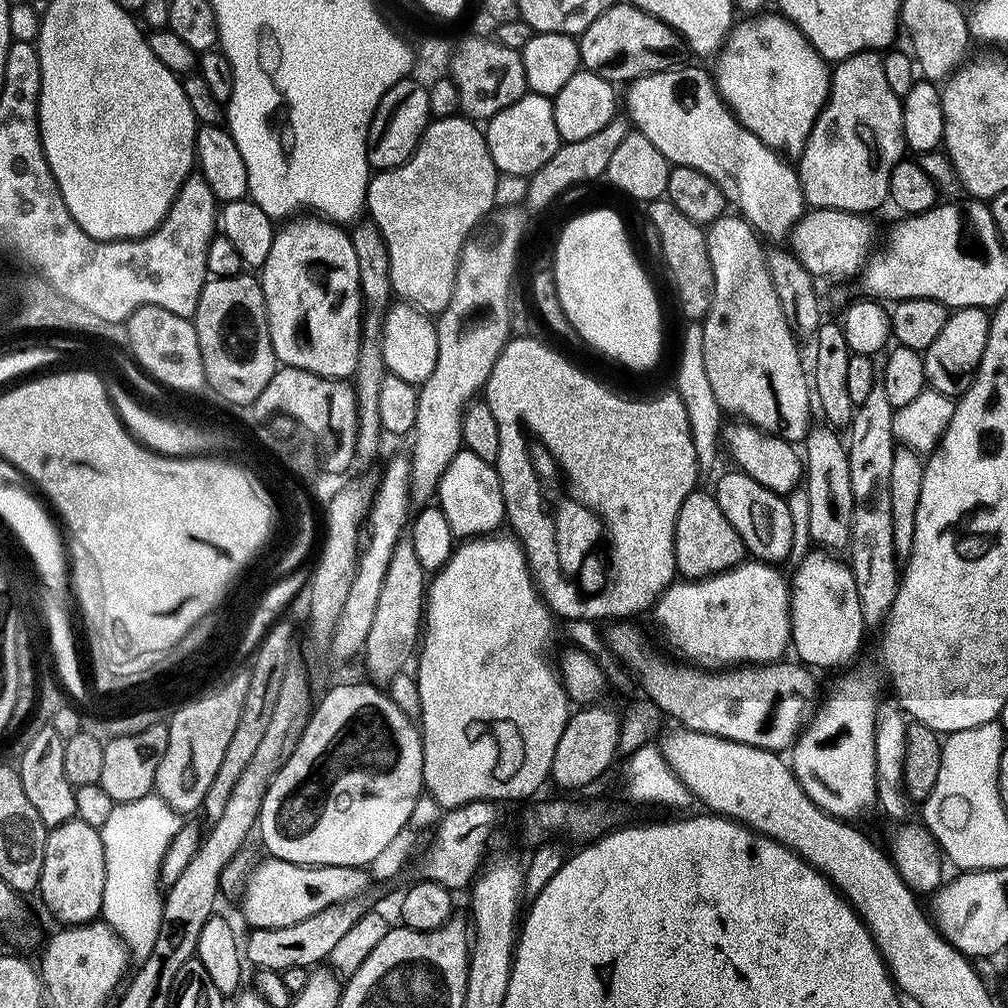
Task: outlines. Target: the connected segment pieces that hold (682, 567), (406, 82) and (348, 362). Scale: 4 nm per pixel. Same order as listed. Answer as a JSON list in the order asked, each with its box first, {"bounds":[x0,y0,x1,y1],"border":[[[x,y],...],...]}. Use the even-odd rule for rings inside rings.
[{"bounds":[674,491,746,580],"border":[[[711,491],[691,492],[678,510],[678,522],[674,522],[674,558],[677,573],[686,580],[705,580],[731,568],[737,568],[746,559],[746,549],[738,530],[730,526],[722,506],[718,506]]]},{"bounds":[367,76,432,171],"border":[[[407,76],[383,95],[382,102],[368,127],[367,160],[375,171],[394,169],[413,155],[432,120],[428,87]]]},{"bounds":[258,214,364,380],"border":[[[300,214],[281,223],[258,279],[266,298],[270,342],[283,367],[310,370],[310,374],[335,380],[356,375],[364,299],[358,280],[358,257],[354,255],[354,242],[347,227],[319,214]]]}]

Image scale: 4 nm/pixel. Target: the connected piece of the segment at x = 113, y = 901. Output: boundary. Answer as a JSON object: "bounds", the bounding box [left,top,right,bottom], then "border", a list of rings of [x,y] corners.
{"bounds":[100,794,181,962],"border":[[[149,794],[117,803],[110,812],[110,818],[106,818],[100,827],[102,850],[106,854],[102,919],[118,933],[125,949],[131,955],[133,952],[140,962],[154,950],[154,938],[158,938],[164,917],[161,893],[148,892],[148,880],[159,881],[160,863],[166,854],[166,846],[170,846],[174,834],[178,834],[181,823],[181,813],[174,811],[162,797]]]}

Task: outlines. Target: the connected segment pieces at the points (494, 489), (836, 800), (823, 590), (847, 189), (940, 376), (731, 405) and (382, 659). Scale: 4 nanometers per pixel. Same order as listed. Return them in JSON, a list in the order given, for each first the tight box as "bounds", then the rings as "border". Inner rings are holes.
[{"bounds":[434,450,506,538],"border":[[[467,450],[454,454],[450,466],[446,466],[446,474],[442,474],[438,482],[434,500],[442,514],[446,514],[446,522],[450,522],[450,530],[456,538],[475,538],[495,533],[499,529],[496,527],[506,520],[502,482],[496,473],[496,464],[486,462],[486,458],[478,458],[478,454]]]},{"bounds":[790,671,878,822],"border":[[[845,671],[832,684],[828,697],[823,697],[822,707],[808,722],[807,728],[800,733],[800,739],[790,749],[790,767],[802,790],[824,812],[839,816],[848,822],[851,816],[860,816],[867,808],[877,807],[875,778],[875,724],[878,698],[876,684],[872,680],[863,680],[854,673]]]},{"bounds":[790,550,866,669],"border":[[[812,550],[808,556],[795,565],[796,573],[790,576],[790,626],[792,627],[791,647],[796,648],[795,659],[799,663],[813,669],[840,668],[848,664],[860,652],[860,643],[864,640],[866,625],[863,620],[862,606],[859,604],[858,591],[854,582],[854,574],[849,565],[827,550]]]},{"bounds":[798,50,906,214],"border":[[[869,50],[851,56],[849,60],[841,60],[832,72],[832,89],[828,100],[810,132],[810,138],[798,157],[798,175],[805,205],[809,209],[833,208],[843,212],[859,212],[872,214],[872,211],[888,200],[890,190],[890,174],[894,174],[894,166],[905,159],[906,145],[902,130],[901,97],[890,90],[886,82],[886,74],[882,71],[883,55],[879,51]]]},{"bounds":[922,308,989,398],"border":[[[958,308],[946,318],[946,326],[942,326],[938,338],[934,338],[934,342],[930,342],[928,349],[922,353],[929,389],[956,398],[972,385],[986,350],[989,319],[989,313],[983,308]]]},{"bounds":[702,214,814,442],"border":[[[725,214],[719,216],[713,224],[707,225],[706,235],[708,237],[708,253],[710,254],[710,266],[714,270],[714,298],[707,316],[702,321],[702,362],[706,362],[706,379],[710,381],[710,387],[714,389],[714,398],[718,398],[718,406],[725,413],[733,412],[733,417],[741,421],[748,421],[756,428],[760,428],[770,435],[780,436],[782,439],[791,442],[803,441],[808,434],[808,429],[814,416],[814,396],[810,391],[810,376],[806,371],[806,364],[800,361],[800,348],[796,345],[797,337],[794,329],[788,323],[782,302],[778,302],[778,290],[774,290],[774,282],[770,278],[770,270],[764,261],[766,251],[761,237],[755,228],[749,226],[739,214]]]},{"bounds":[362,538,426,682],"border":[[[401,538],[390,554],[390,566],[382,582],[382,594],[378,594],[378,610],[374,610],[374,622],[370,622],[370,634],[362,649],[362,657],[368,663],[368,672],[373,681],[391,682],[401,675],[404,668],[417,655],[422,639],[422,621],[426,603],[426,573],[418,554],[414,554],[411,539]]]}]

